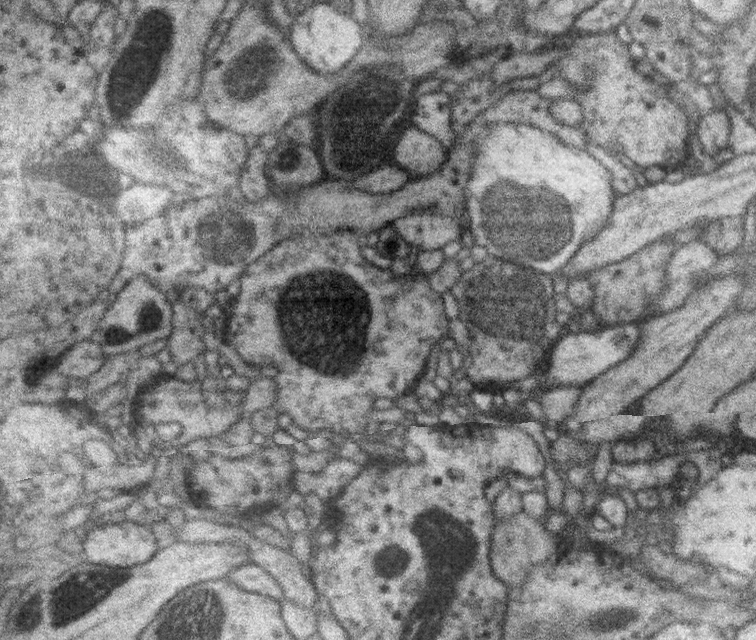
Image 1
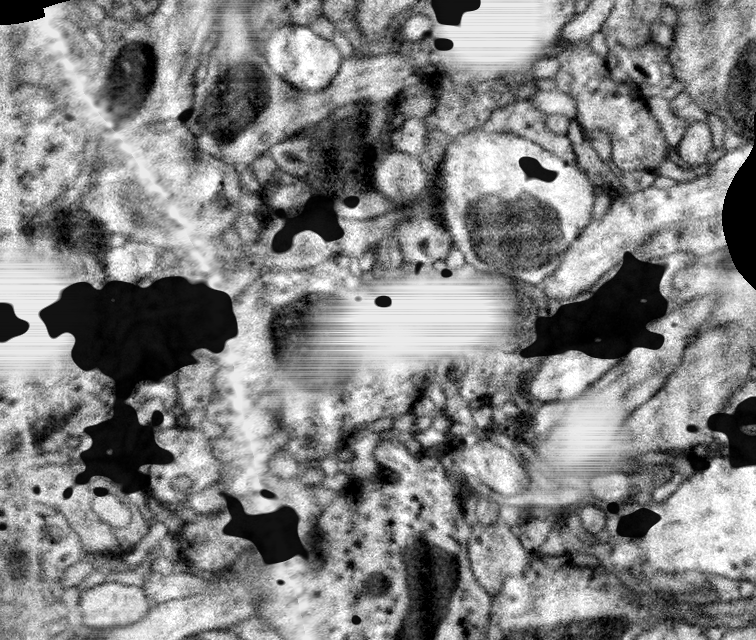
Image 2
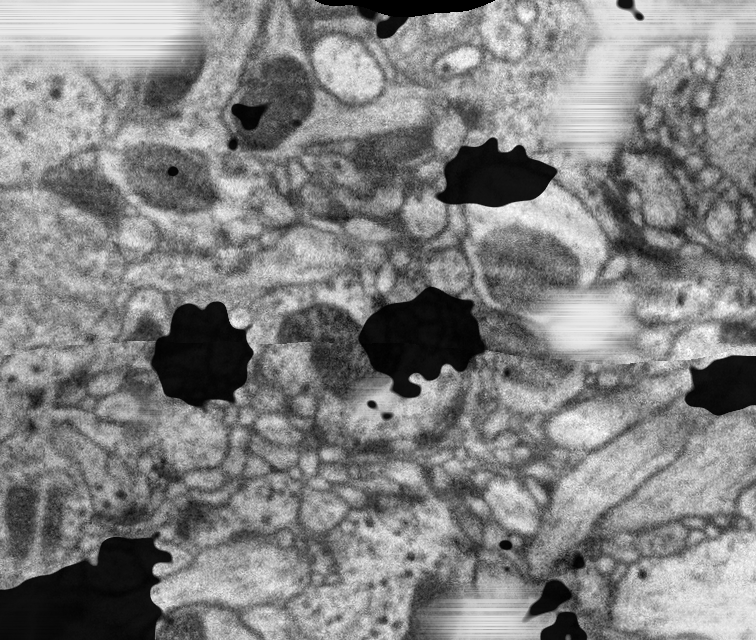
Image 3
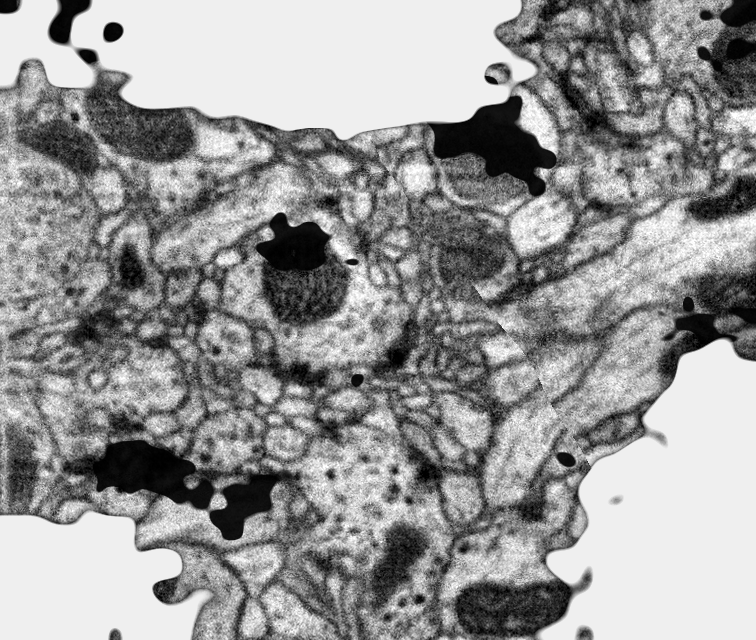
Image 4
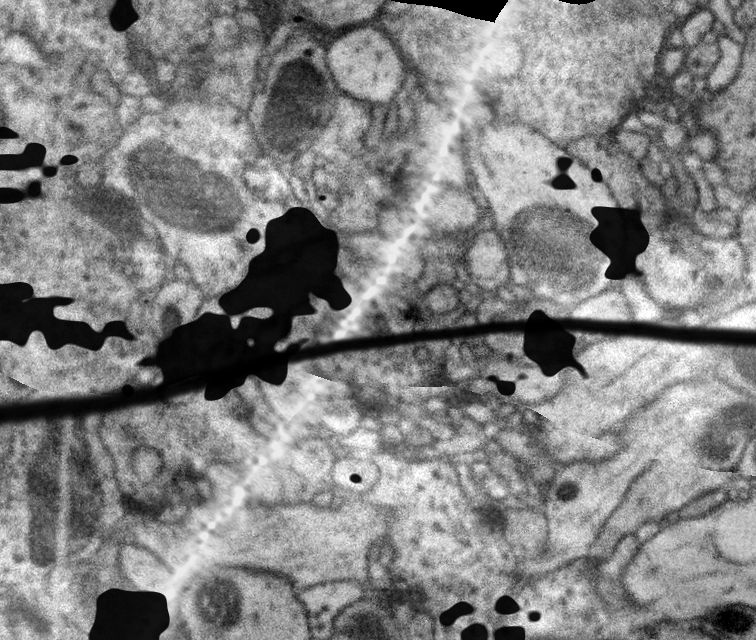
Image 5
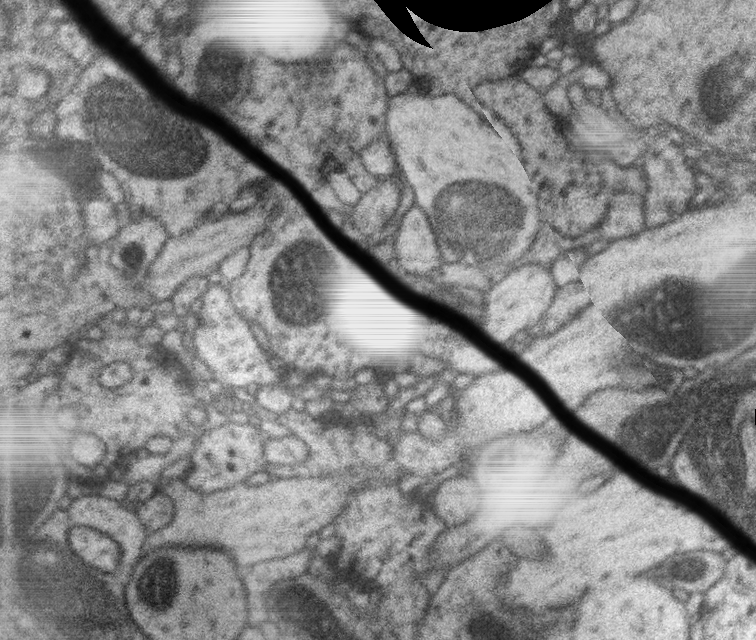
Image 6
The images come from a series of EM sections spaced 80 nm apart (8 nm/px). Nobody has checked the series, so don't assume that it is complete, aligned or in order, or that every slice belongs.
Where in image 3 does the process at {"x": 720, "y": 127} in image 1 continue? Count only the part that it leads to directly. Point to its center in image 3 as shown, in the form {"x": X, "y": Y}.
{"x": 721, "y": 224}

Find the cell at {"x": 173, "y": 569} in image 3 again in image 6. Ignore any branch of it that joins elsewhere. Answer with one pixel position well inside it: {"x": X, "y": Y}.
{"x": 111, "y": 517}

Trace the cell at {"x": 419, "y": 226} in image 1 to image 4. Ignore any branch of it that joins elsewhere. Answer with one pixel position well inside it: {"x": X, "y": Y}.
{"x": 416, "y": 177}

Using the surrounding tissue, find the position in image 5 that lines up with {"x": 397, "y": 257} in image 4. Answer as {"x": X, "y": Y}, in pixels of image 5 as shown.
{"x": 450, "y": 320}

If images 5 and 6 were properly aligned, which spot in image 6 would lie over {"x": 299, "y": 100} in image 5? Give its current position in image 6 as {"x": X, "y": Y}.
{"x": 224, "y": 75}

